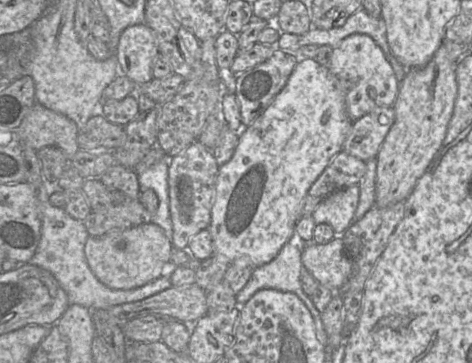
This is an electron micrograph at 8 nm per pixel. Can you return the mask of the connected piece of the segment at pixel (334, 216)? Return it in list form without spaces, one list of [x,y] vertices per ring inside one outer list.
[[[352,185],[328,195],[312,213],[316,224],[329,224],[336,236],[343,234],[353,223],[359,201],[359,185]]]

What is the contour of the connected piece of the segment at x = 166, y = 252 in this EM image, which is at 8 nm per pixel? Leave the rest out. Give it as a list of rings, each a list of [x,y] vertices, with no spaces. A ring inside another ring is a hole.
[[[148,223],[112,229],[100,237],[89,236],[84,251],[90,270],[100,282],[111,289],[130,290],[161,277],[162,268],[169,261],[173,249],[164,230]]]

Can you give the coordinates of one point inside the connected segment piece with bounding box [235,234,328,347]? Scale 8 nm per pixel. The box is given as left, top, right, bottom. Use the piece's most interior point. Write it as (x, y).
(282, 273)

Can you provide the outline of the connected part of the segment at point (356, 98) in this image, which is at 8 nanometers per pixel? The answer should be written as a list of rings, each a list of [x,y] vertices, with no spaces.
[[[351,34],[332,50],[329,70],[343,84],[346,112],[352,122],[376,107],[393,106],[400,83],[383,50],[372,37],[366,34]]]

